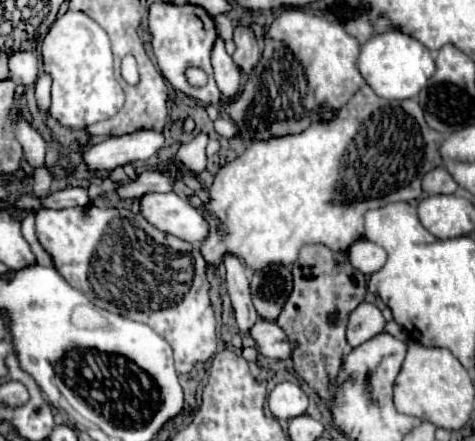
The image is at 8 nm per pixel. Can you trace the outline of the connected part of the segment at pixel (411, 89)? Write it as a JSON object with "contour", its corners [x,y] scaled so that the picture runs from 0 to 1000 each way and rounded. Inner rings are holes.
{"contour":[[[821,70],[821,75],[792,79],[787,88],[762,102],[758,129],[754,129],[754,156],[766,184],[787,202],[787,211],[796,211],[796,220],[863,224],[884,211],[897,184],[914,170],[918,152],[914,152],[914,134],[905,116],[884,93],[842,70]]]}

